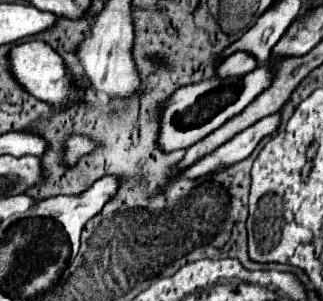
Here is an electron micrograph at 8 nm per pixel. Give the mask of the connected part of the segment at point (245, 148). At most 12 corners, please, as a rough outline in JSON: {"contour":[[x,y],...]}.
{"contour":[[269,115],[193,165],[183,177],[197,179],[229,167],[257,147],[281,123]]}

